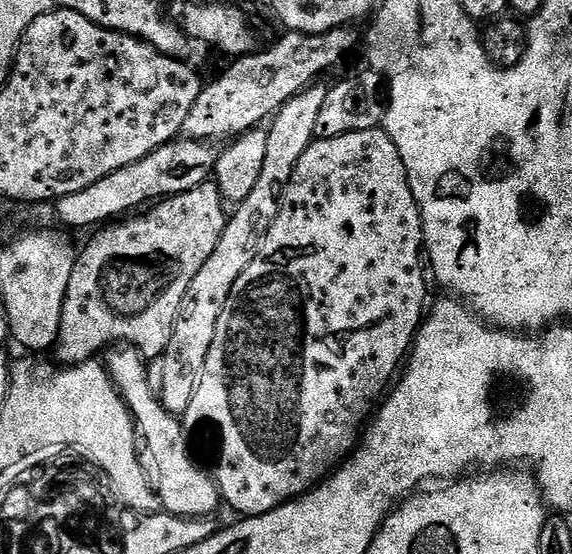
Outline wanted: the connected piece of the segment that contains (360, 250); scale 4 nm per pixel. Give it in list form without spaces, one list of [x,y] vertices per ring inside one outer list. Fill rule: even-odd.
[[[378,127],[373,130],[361,130],[357,134],[341,134],[341,138],[314,139],[311,141],[309,150],[305,150],[305,154],[301,154],[301,162],[297,162],[297,170],[293,170],[293,178],[289,178],[289,186],[285,186],[285,190],[283,191],[283,205],[277,214],[277,218],[271,223],[271,228],[267,231],[267,237],[263,240],[263,244],[259,248],[259,253],[253,258],[253,262],[249,262],[245,274],[241,274],[241,278],[237,278],[237,286],[233,286],[233,294],[229,294],[229,302],[225,302],[225,306],[221,310],[221,318],[217,318],[217,326],[213,330],[213,346],[209,346],[209,358],[205,358],[205,366],[201,370],[201,378],[197,382],[197,390],[193,394],[193,402],[189,402],[189,410],[185,410],[181,417],[183,431],[187,433],[198,459],[209,469],[211,479],[214,480],[215,485],[219,488],[222,503],[226,507],[228,504],[233,511],[239,512],[235,514],[243,518],[260,516],[266,512],[271,512],[275,508],[280,508],[282,504],[288,504],[290,500],[299,499],[300,496],[306,494],[306,492],[310,492],[312,488],[326,480],[355,451],[365,431],[365,425],[368,423],[369,417],[376,411],[381,397],[388,391],[392,381],[396,379],[405,357],[410,353],[415,343],[415,334],[419,330],[419,325],[425,319],[425,307],[423,308],[423,303],[427,300],[427,284],[423,281],[423,268],[425,272],[424,252],[423,219],[419,213],[417,202],[413,198],[413,190],[409,186],[405,162],[401,162],[401,154],[397,150],[397,146],[393,146],[393,142],[389,138],[387,131],[382,127]]]

